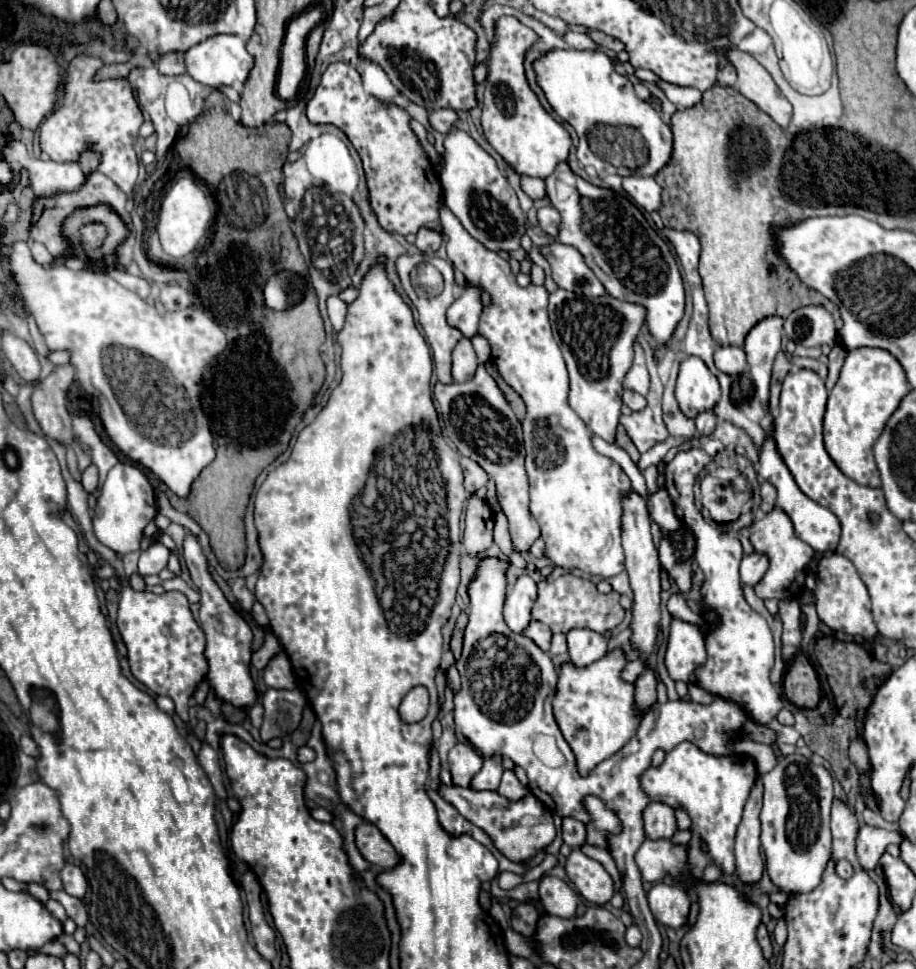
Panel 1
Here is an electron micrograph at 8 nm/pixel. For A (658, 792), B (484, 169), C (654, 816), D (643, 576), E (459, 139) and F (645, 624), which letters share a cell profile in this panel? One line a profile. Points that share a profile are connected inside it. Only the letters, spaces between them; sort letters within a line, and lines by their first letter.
A
B E
C
D F

